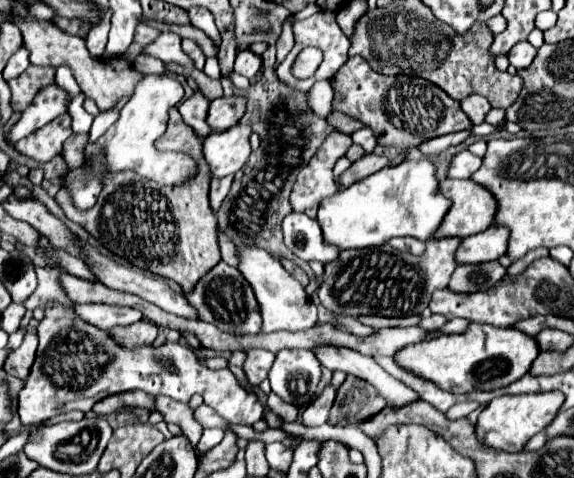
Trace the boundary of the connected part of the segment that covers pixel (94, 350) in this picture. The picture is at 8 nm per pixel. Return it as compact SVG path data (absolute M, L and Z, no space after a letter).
M49 304L45 310L45 318L39 322L39 348L37 348L37 358L31 368L31 374L25 382L25 388L19 394L19 418L25 426L31 424L41 424L61 412L69 410L81 410L89 412L95 402L101 398L121 394L127 390L143 390L149 394L161 394L175 398L179 402L189 402L193 394L201 394L205 398L205 404L215 408L229 424L247 424L253 426L257 421L263 419L263 404L255 394L245 392L239 384L237 378L229 368L221 370L209 370L197 354L181 346L177 342L165 342L163 346L141 346L141 348L125 348L119 346L107 330L101 330L97 326L91 326L83 322L75 312L73 306L61 306L61 304Z

